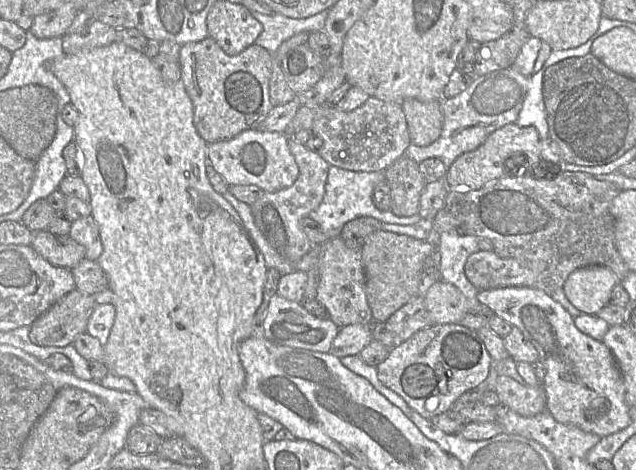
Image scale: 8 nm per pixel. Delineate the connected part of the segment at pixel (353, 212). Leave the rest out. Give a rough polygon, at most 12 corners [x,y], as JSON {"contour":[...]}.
{"contour":[[330,165],[324,198],[308,217],[329,238],[358,217],[386,224],[419,222],[374,205],[384,171]]}

